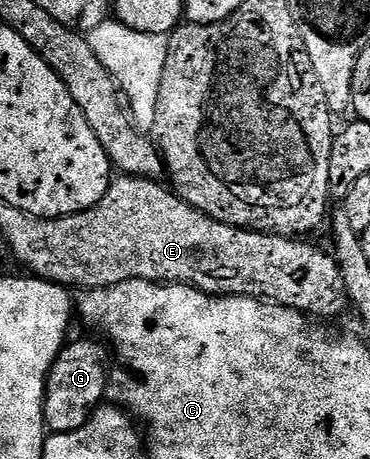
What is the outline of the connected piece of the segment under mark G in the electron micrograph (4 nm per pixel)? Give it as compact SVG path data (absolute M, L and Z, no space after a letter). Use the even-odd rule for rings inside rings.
M91 338L85 339L84 342L71 340L57 356L47 377L47 391L43 401L43 421L51 434L77 432L77 428L85 428L91 414L99 409L108 397L113 354L102 341L100 342L94 342Z

